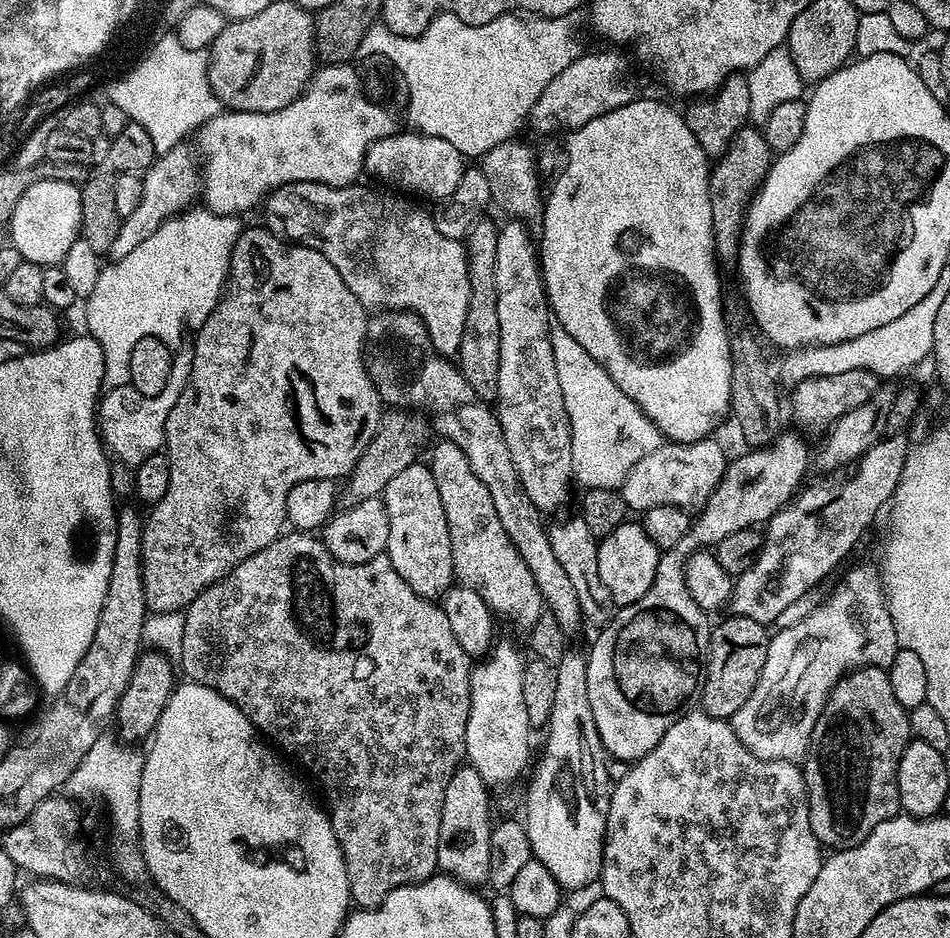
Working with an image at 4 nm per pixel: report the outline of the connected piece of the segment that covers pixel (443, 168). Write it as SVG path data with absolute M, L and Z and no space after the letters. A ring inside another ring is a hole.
M414 130L407 131L397 131L394 135L387 135L372 143L364 159L365 171L404 192L408 190L438 200L452 196L462 180L466 158L446 139L427 136Z

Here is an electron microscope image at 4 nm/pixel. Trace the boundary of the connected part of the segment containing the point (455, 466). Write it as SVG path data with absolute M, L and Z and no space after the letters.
M437 439L431 445L431 452L430 467L438 494L442 494L442 510L446 510L446 522L450 526L455 575L476 590L497 617L505 616L523 630L530 630L534 622L538 622L541 612L545 611L544 599L540 596L538 582L534 582L530 566L526 566L522 554L518 554L514 542L506 530L502 530L502 522L498 522L490 490L486 490L482 478L470 470L466 454L462 454L454 442Z

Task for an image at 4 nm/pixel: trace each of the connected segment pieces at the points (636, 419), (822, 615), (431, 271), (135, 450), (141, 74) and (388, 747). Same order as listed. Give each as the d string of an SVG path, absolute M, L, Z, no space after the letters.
M556 321L551 326L551 345L571 422L573 477L585 489L618 490L630 470L646 455L661 447L664 437L637 403L610 378L605 368Z
M856 564L844 576L844 581L825 598L821 604L817 603L808 611L808 616L802 618L802 622L797 624L788 624L780 633L773 635L768 642L766 650L766 666L762 666L762 674L758 678L758 686L754 686L754 690L750 694L750 698L746 698L746 702L730 717L732 729L738 734L738 738L746 746L746 750L750 750L758 758L763 760L791 760L793 762L803 761L808 754L808 743L812 737L814 726L818 722L818 718L822 714L824 704L828 700L828 695L832 692L832 687L840 681L840 677L845 673L855 672L858 668L882 668L887 670L891 663L894 662L894 656L897 652L898 645L896 642L896 631L894 630L894 622L890 618L888 610L888 602L884 598L884 585L880 583L880 574L875 567L872 568L868 564Z
M294 182L293 184L284 184L280 188L275 188L273 192L269 193L267 198L263 201L262 209L264 208L264 220L262 220L263 227L267 228L268 231L273 232L275 236L280 240L286 240L290 244L301 244L307 248L313 248L318 250L322 254L326 254L326 258L330 258L330 262L334 266L334 270L338 270L338 274L342 274L342 282L346 282L346 286L350 286L350 290L354 290L354 294L359 300L365 304L369 309L372 310L407 310L409 312L415 312L420 320L428 328L428 336L432 340L432 345L435 346L436 351L442 356L449 358L455 357L460 350L460 343L462 342L462 330L466 326L466 314L468 313L468 303L470 302L470 274L468 273L468 250L467 247L461 241L455 240L454 238L446 238L446 234L442 234L442 230L438 230L438 226L432 220L432 212L426 210L423 212L416 204L411 204L408 200L403 200L403 195L394 194L398 196L388 197L384 192L375 192L372 188L363 188L363 183L357 182L355 184L347 184L344 188L338 186L330 186L329 184L319 184L318 182Z
M180 346L175 349L170 379L162 389L162 394L143 396L138 394L136 388L123 384L117 388L107 389L101 395L98 401L98 431L105 449L115 459L117 456L122 463L135 466L164 448L166 418L170 418L170 410L174 410L174 402L178 402L178 394L182 394L190 378L192 348L184 347Z
M174 34L162 36L155 41L156 50L151 52L152 56L144 52L124 72L127 80L112 87L111 91L116 99L114 105L126 112L131 123L142 126L142 130L150 134L150 142L154 142L160 154L181 147L188 135L199 133L207 120L222 112L220 99L212 92L212 81L208 78L207 55L186 50Z
M288 530L270 542L266 550L250 554L246 562L238 562L238 566L228 570L228 575L202 590L198 598L188 604L184 616L185 630L178 655L179 671L184 671L191 683L206 686L238 706L253 728L263 733L269 741L277 740L290 755L297 756L324 787L326 811L332 819L332 829L342 846L346 862L352 904L360 910L377 908L394 890L407 884L420 884L437 875L442 798L446 798L446 786L466 756L466 718L470 714L473 670L470 657L458 644L458 639L454 638L453 629L441 605L410 590L410 586L402 582L402 574L398 574L398 570L394 570L388 561L387 555L378 555L361 564L343 564L332 556L323 539L307 532Z

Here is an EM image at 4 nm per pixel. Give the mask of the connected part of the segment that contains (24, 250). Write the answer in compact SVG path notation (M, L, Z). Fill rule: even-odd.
M39 180L18 198L18 206L14 206L10 229L12 228L11 247L18 250L21 261L47 266L49 264L63 265L66 258L66 250L74 246L74 242L81 239L80 223L82 222L82 202L80 201L80 189L70 180Z

